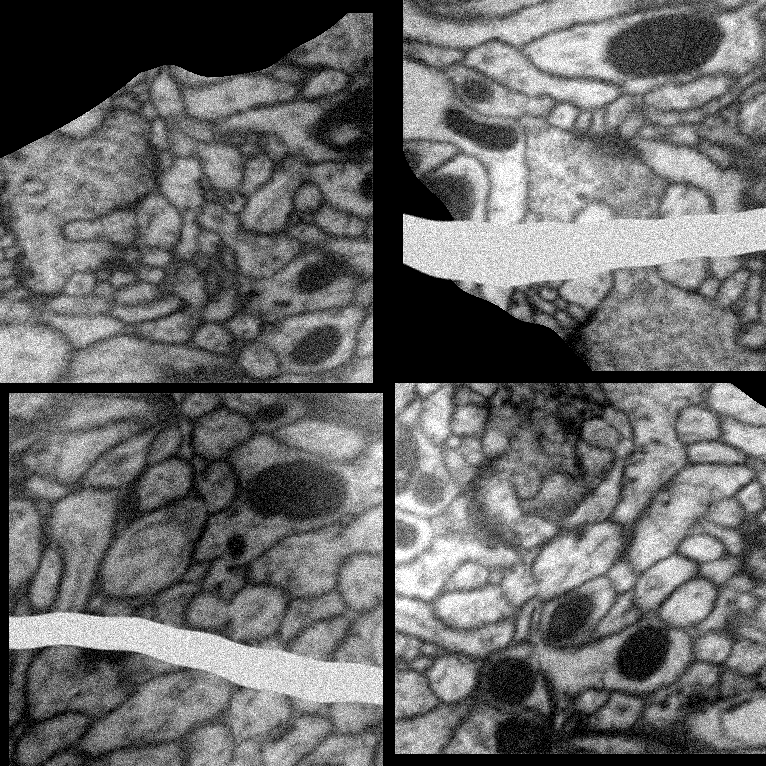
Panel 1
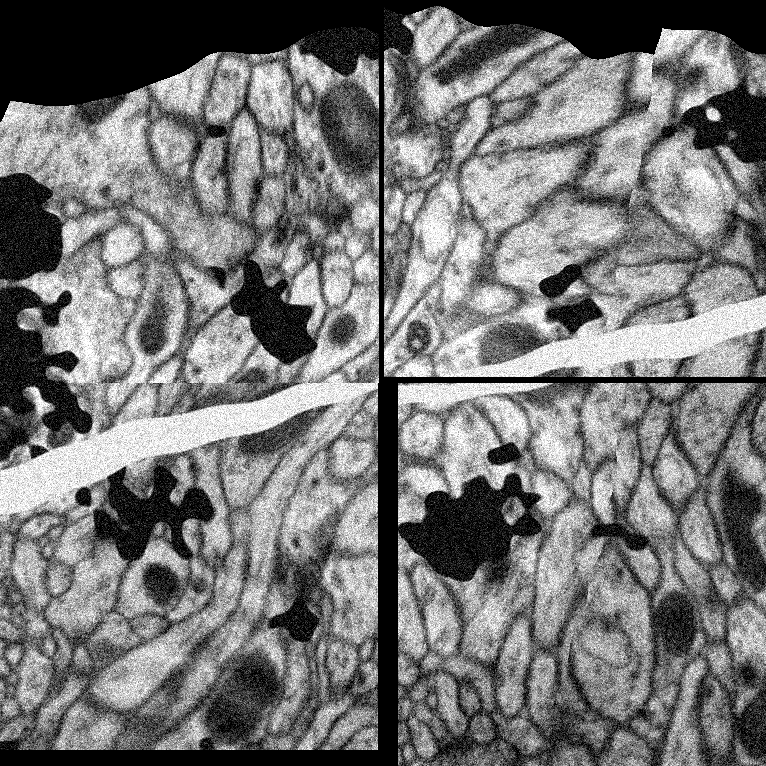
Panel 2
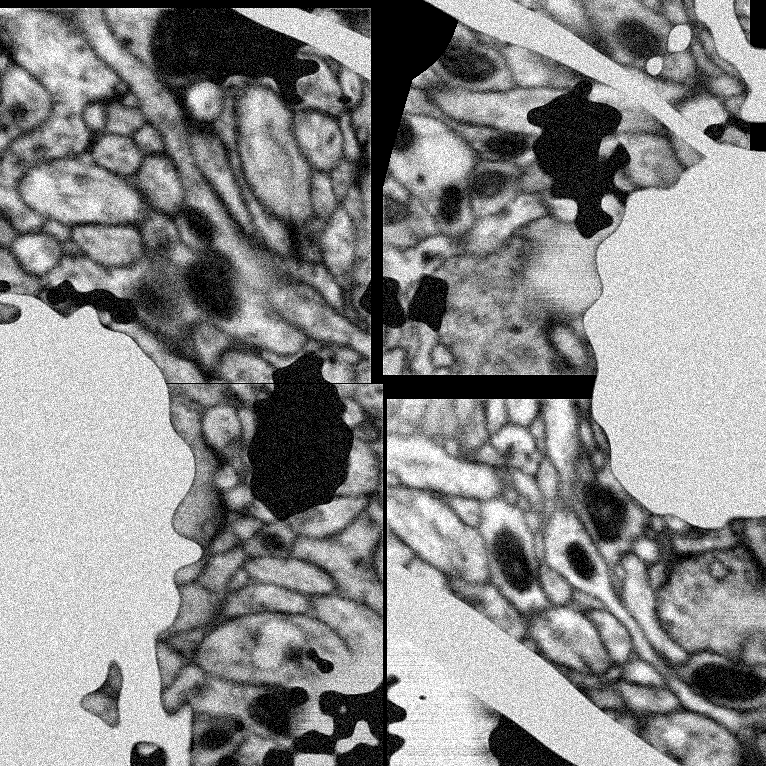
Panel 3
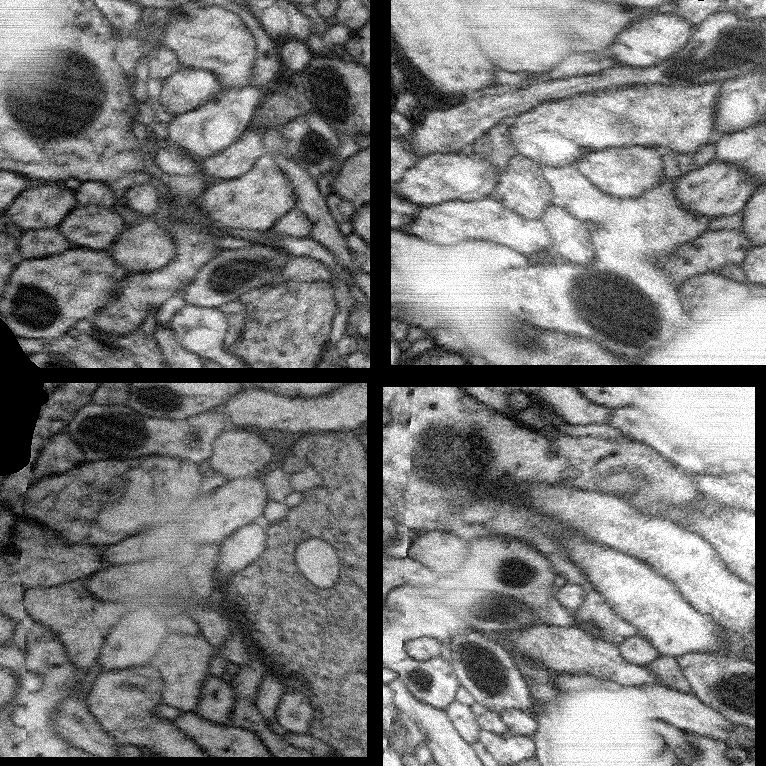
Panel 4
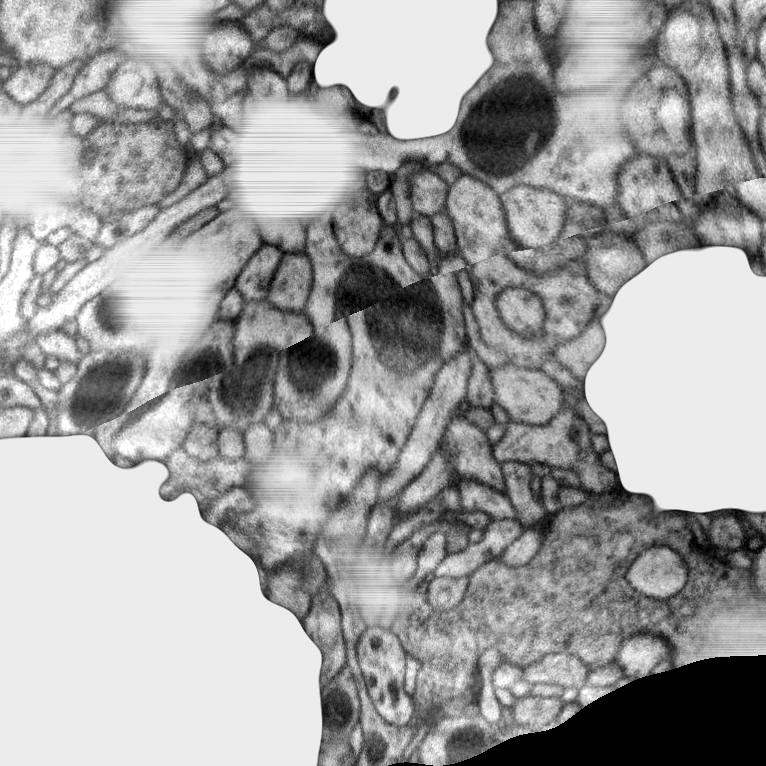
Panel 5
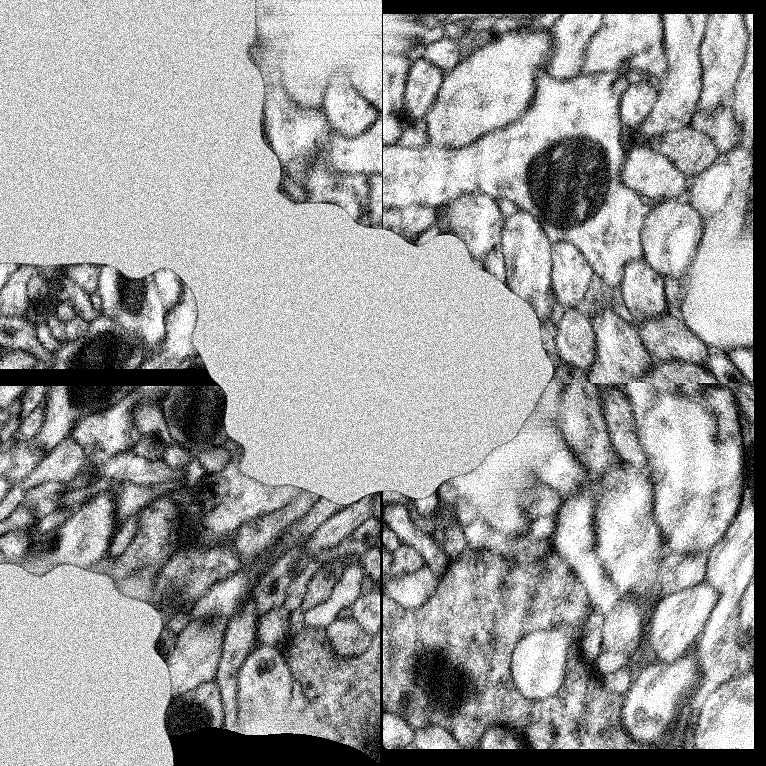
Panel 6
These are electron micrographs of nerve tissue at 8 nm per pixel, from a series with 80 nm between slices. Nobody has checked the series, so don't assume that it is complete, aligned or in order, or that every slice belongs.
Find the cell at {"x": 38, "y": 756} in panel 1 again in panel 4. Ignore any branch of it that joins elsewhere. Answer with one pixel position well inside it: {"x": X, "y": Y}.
{"x": 119, "y": 582}

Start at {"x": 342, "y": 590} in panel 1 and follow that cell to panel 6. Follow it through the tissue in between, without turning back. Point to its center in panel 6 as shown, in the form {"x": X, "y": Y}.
{"x": 671, "y": 236}

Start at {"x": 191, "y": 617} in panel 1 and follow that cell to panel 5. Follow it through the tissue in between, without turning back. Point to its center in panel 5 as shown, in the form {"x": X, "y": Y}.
{"x": 617, "y": 266}

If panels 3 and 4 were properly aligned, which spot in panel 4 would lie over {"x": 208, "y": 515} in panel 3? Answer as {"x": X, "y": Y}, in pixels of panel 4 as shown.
{"x": 244, "y": 604}

